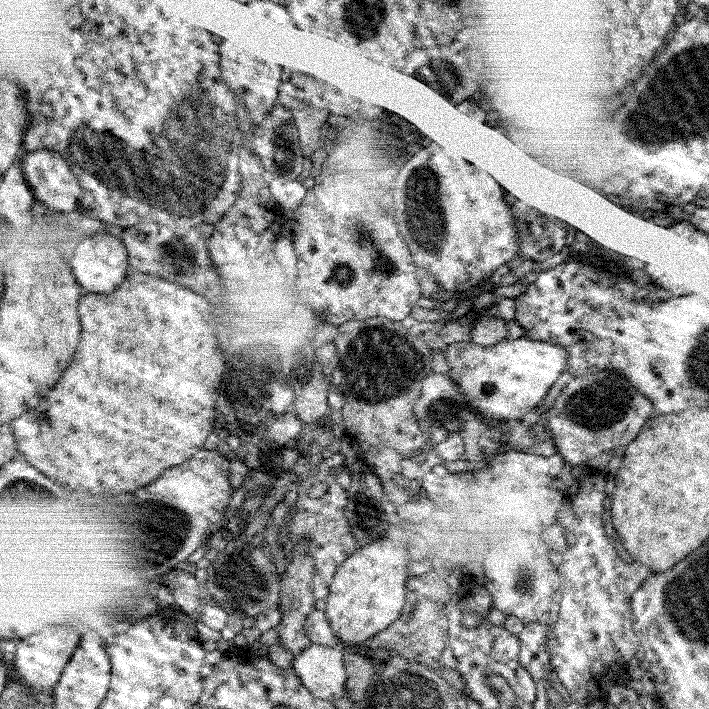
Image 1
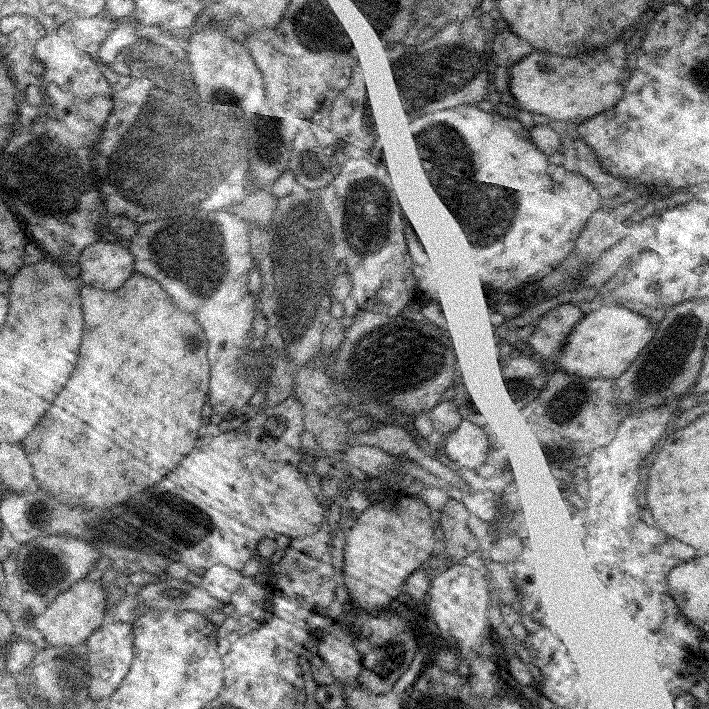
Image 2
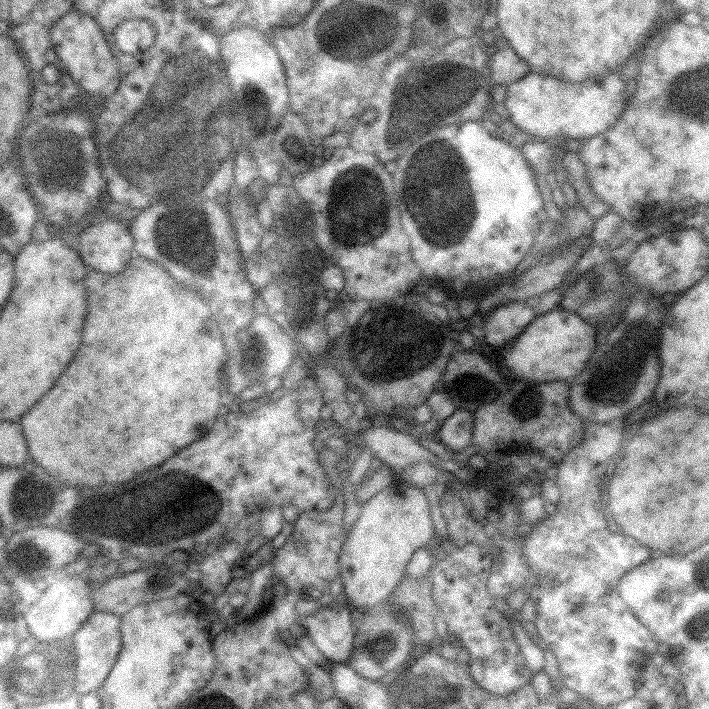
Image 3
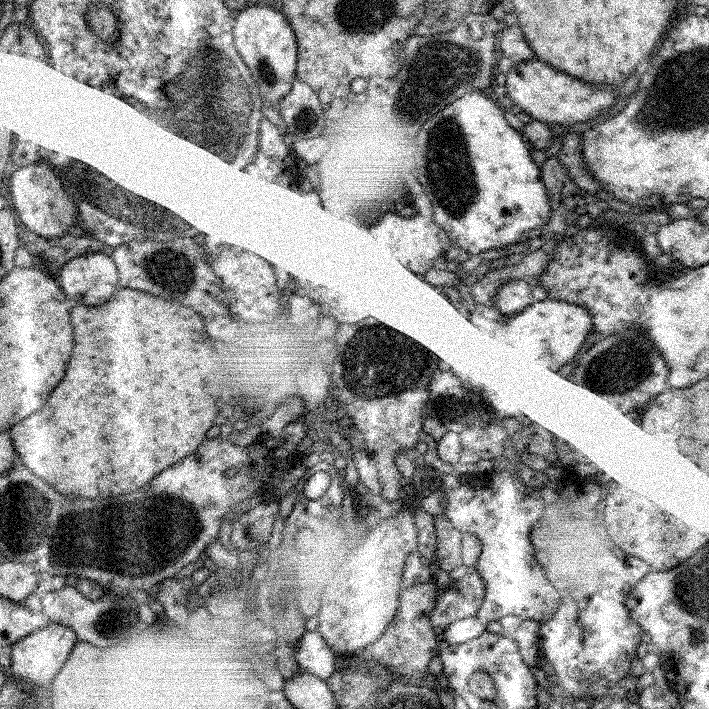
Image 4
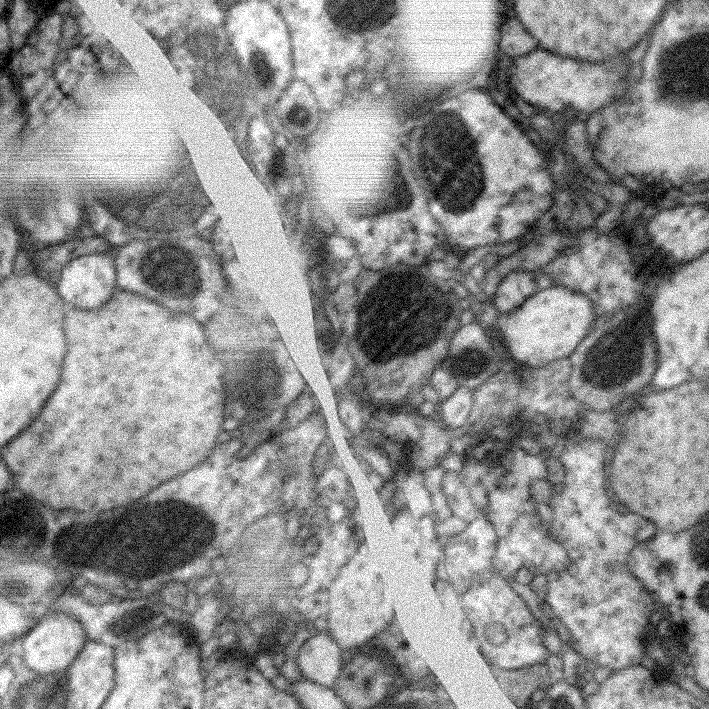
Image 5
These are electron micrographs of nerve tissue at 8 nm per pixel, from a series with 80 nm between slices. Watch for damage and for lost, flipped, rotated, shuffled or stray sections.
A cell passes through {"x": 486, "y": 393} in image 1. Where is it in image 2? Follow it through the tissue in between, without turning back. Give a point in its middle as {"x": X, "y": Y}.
{"x": 606, "y": 341}

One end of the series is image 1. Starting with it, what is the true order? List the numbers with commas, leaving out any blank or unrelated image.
1, 4, 5, 3, 2

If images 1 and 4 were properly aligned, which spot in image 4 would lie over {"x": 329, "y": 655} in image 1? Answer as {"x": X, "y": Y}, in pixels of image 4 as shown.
{"x": 317, "y": 677}

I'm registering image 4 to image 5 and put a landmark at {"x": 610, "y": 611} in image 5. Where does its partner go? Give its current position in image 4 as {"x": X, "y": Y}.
{"x": 596, "y": 651}

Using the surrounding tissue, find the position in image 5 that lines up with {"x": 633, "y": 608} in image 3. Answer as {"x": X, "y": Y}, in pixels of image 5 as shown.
{"x": 638, "y": 581}

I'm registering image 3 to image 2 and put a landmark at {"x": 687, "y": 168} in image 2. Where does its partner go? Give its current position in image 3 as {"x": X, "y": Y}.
{"x": 680, "y": 188}

